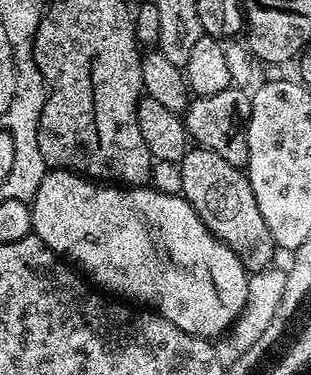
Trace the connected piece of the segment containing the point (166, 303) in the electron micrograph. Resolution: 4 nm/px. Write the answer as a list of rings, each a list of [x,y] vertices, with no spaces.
[[[53,169],[42,179],[42,185],[30,204],[34,236],[42,239],[42,243],[46,243],[46,247],[53,249],[61,258],[83,270],[101,290],[131,299],[195,337],[219,338],[240,318],[248,301],[250,274],[238,255],[234,255],[226,243],[218,240],[205,227],[202,219],[198,219],[194,207],[190,207],[184,196],[160,193],[151,187],[101,183],[71,173],[69,169]]]

